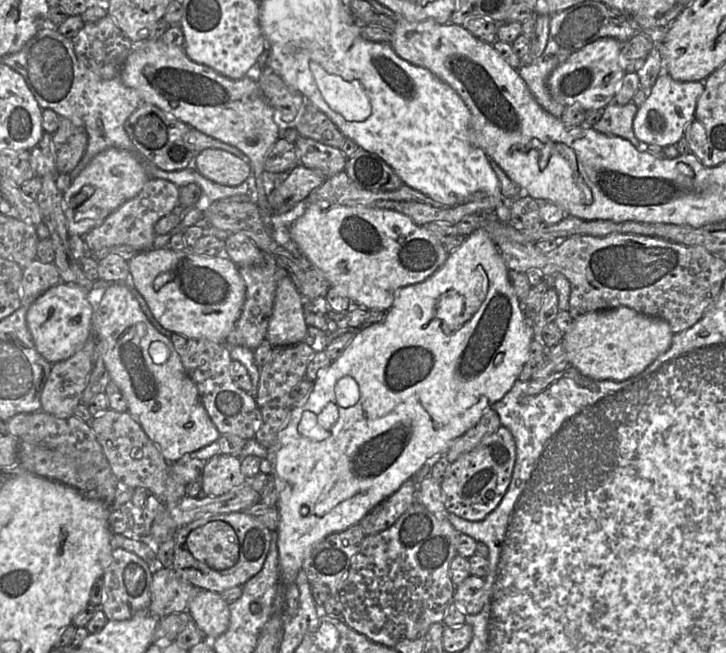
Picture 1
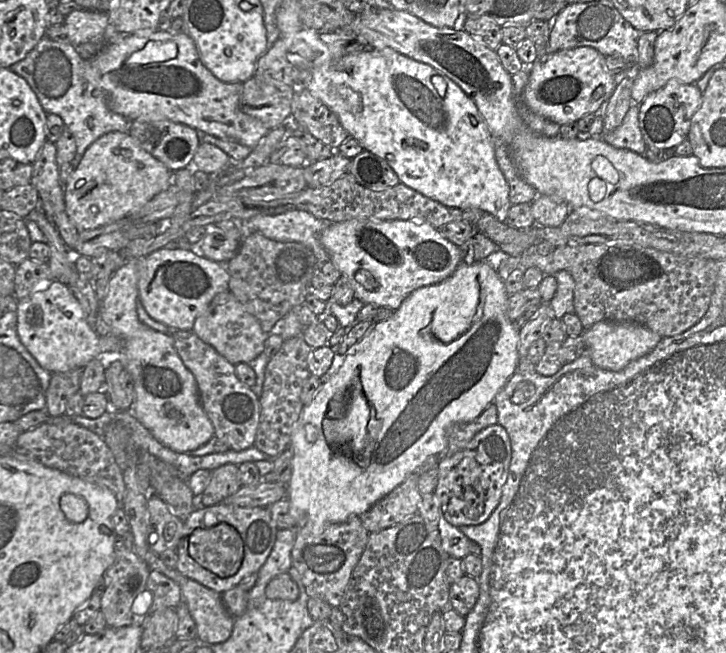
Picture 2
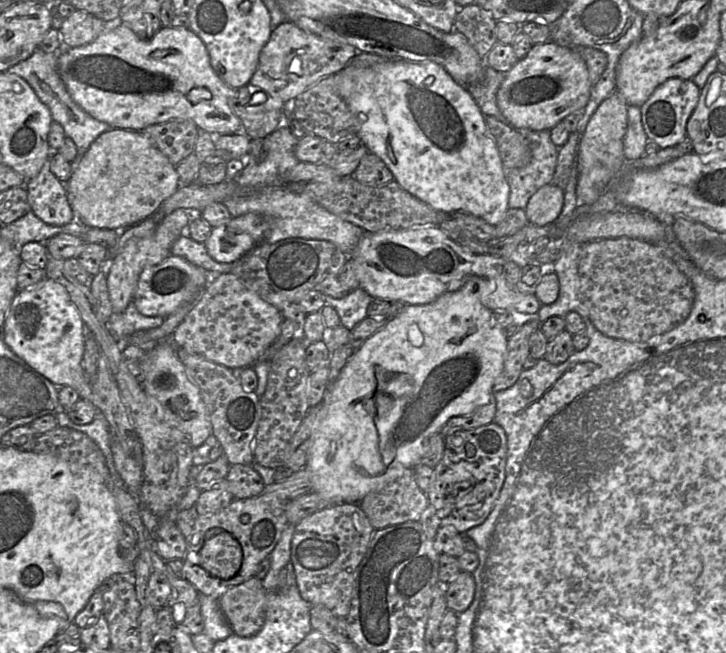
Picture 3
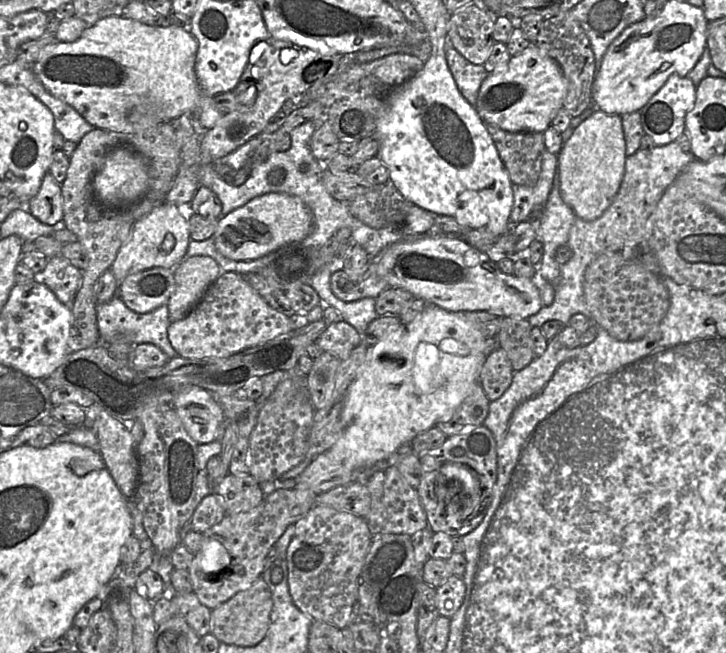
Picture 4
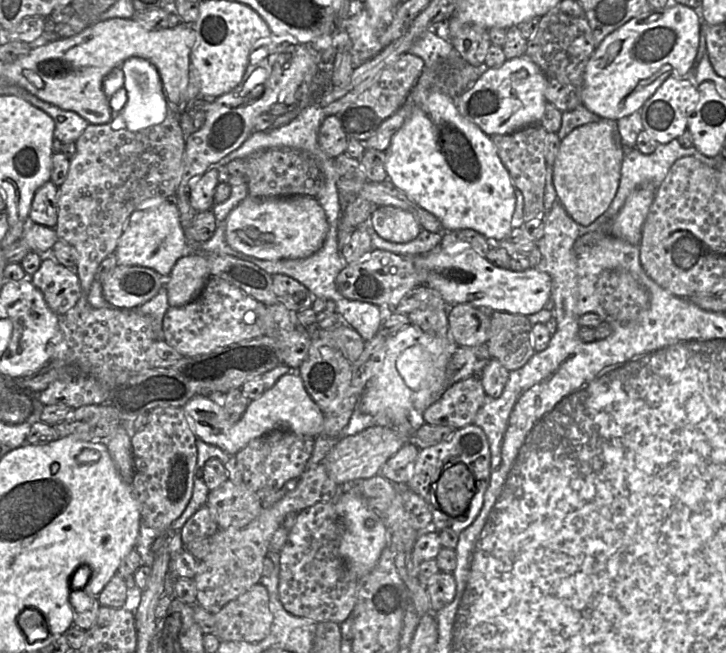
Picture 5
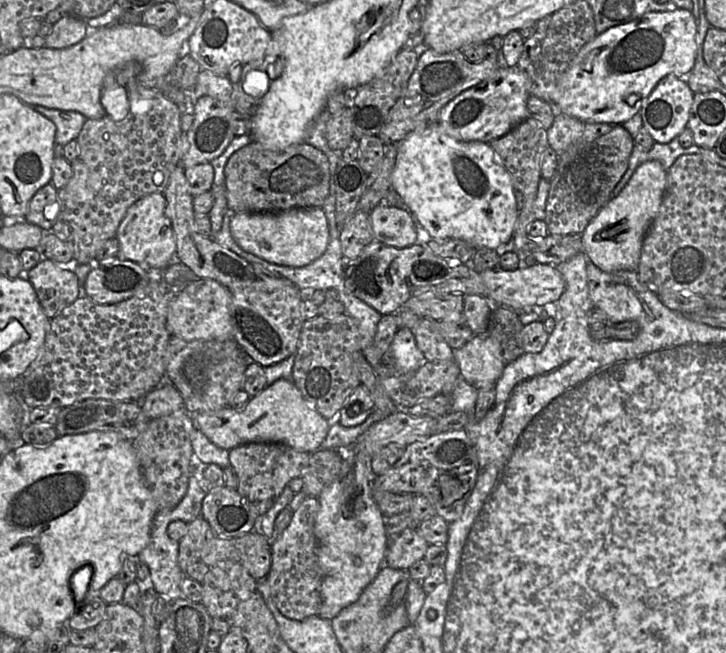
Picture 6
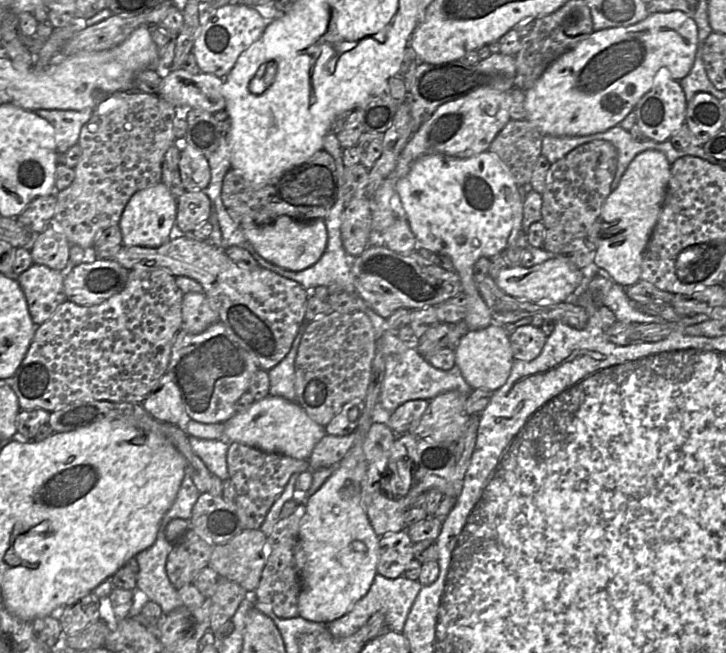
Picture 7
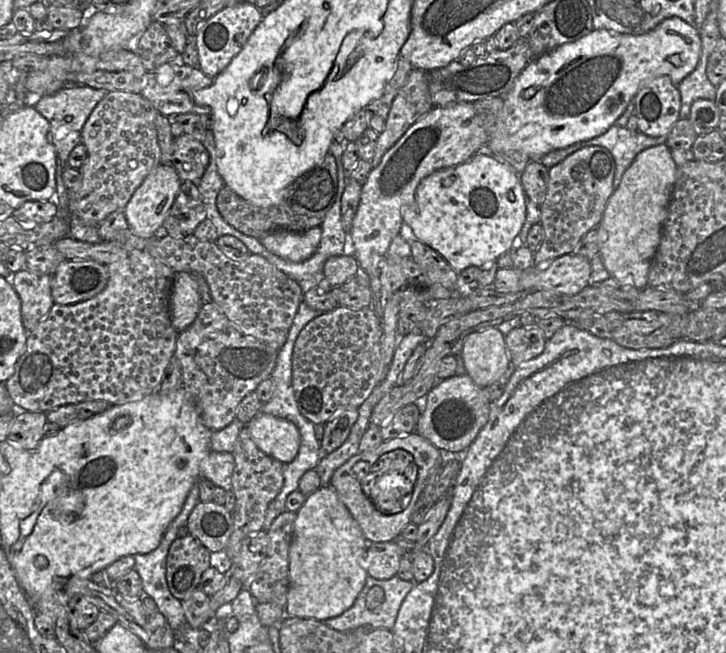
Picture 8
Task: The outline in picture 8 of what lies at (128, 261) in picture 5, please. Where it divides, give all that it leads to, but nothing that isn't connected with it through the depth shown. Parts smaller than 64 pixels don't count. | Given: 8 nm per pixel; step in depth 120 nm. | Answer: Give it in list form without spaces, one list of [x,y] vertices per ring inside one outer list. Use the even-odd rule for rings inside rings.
[[[160,162],[142,181],[124,207],[129,229],[142,238],[154,238],[162,232],[162,225],[180,190],[182,180],[171,163]]]

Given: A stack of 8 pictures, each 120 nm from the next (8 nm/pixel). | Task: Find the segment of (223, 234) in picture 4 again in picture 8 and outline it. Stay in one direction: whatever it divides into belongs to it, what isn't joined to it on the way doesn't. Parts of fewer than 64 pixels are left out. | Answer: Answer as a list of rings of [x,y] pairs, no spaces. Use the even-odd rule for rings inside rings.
[[[321,226],[305,232],[276,230],[258,239],[270,252],[298,263],[309,259],[315,253],[321,240],[321,233]]]

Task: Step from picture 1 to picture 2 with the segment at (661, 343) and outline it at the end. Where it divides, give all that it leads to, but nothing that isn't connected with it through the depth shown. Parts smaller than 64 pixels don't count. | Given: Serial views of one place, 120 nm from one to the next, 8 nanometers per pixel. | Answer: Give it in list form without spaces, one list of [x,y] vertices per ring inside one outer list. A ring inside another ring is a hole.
[[[603,321],[586,328],[582,333],[587,351],[593,364],[599,368],[619,371],[630,362],[649,353],[663,338],[657,333],[635,323],[616,323]]]

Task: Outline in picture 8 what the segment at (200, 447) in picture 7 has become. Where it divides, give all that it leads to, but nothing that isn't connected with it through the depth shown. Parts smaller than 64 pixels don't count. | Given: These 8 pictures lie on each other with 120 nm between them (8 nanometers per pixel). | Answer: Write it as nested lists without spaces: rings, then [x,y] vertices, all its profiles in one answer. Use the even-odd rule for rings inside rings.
[[[210,451],[200,463],[200,478],[205,478],[225,491],[232,490],[235,460],[230,452]]]

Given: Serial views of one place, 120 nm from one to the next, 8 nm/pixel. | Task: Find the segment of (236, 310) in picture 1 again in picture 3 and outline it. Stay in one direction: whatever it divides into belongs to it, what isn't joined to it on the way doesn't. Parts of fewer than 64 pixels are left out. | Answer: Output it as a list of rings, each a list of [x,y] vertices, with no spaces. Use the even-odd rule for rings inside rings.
[[[171,254],[161,263],[143,270],[138,280],[133,302],[142,315],[167,317],[180,306],[195,302],[208,285],[210,276],[204,269]]]

